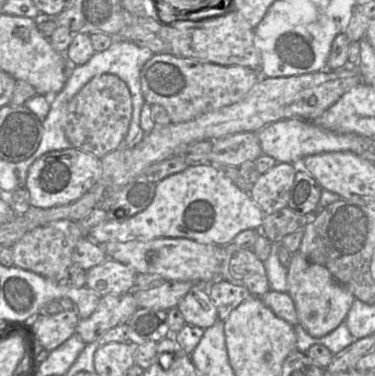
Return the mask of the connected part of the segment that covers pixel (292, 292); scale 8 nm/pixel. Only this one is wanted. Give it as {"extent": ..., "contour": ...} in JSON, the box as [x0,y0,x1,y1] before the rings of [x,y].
{"extent":[287,252,356,338],"contour":[[[299,252],[293,253],[287,267],[287,293],[294,302],[298,324],[310,336],[315,338],[329,334],[344,322],[353,301],[356,299],[348,289],[334,279],[330,271],[325,266],[309,262]]]}

